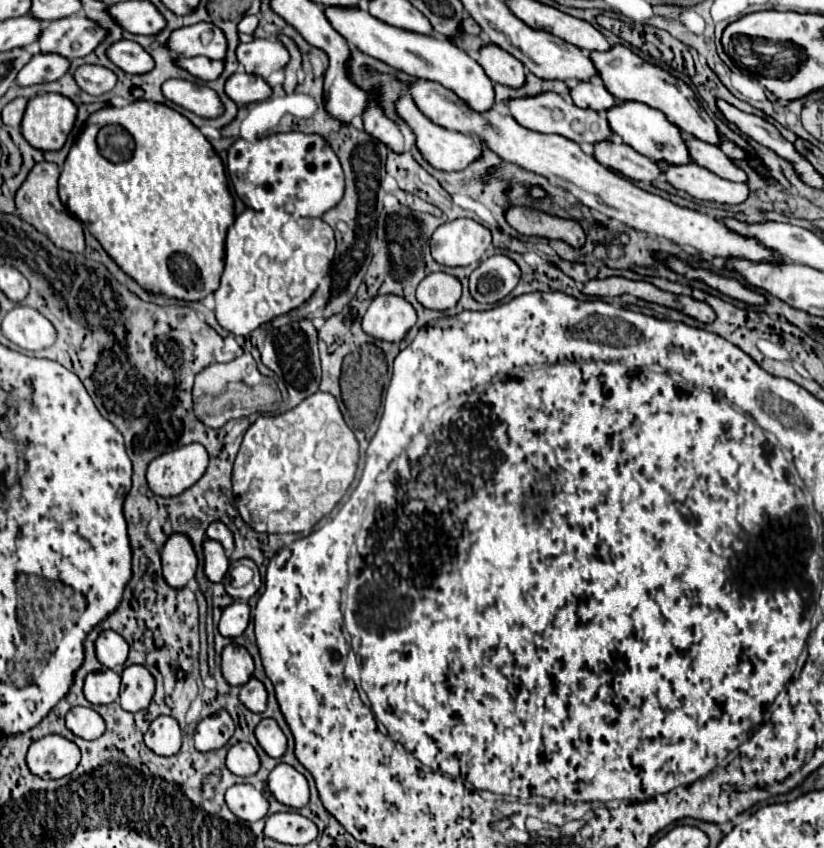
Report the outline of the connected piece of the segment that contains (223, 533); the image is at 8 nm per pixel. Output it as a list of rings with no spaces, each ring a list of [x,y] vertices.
[[[213,522],[213,524],[209,524],[207,536],[209,536],[211,540],[221,542],[227,552],[233,552],[233,548],[235,548],[235,546],[233,546],[233,534],[229,532],[229,528],[227,528],[223,522]]]

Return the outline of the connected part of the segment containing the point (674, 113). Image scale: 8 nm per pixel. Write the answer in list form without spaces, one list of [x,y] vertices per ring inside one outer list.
[[[613,46],[607,52],[591,52],[591,60],[593,60],[595,68],[599,70],[599,76],[605,82],[607,90],[617,100],[633,100],[633,102],[647,104],[647,106],[663,112],[685,134],[691,134],[697,140],[703,140],[703,142],[709,142],[715,146],[721,144],[721,132],[717,130],[715,122],[709,118],[709,114],[701,106],[701,102],[695,98],[695,92],[683,80],[671,76],[667,70],[663,70],[655,64],[641,60],[637,54],[633,54],[625,46]]]

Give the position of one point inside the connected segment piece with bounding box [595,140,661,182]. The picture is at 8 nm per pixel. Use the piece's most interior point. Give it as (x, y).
(619, 157)

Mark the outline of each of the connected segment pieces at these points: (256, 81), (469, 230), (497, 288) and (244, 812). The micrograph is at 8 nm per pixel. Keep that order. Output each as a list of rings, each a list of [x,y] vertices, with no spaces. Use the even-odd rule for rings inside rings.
[[[235,72],[225,84],[225,92],[237,104],[251,104],[267,100],[271,96],[271,86],[261,76]]]
[[[469,218],[443,222],[431,236],[431,254],[445,266],[469,266],[491,246],[491,232]]]
[[[507,254],[489,256],[469,278],[471,296],[483,304],[497,304],[517,286],[519,276],[519,266]]]
[[[233,784],[225,792],[225,802],[237,818],[247,822],[257,822],[265,818],[269,810],[267,798],[259,790],[255,790],[251,784]]]

